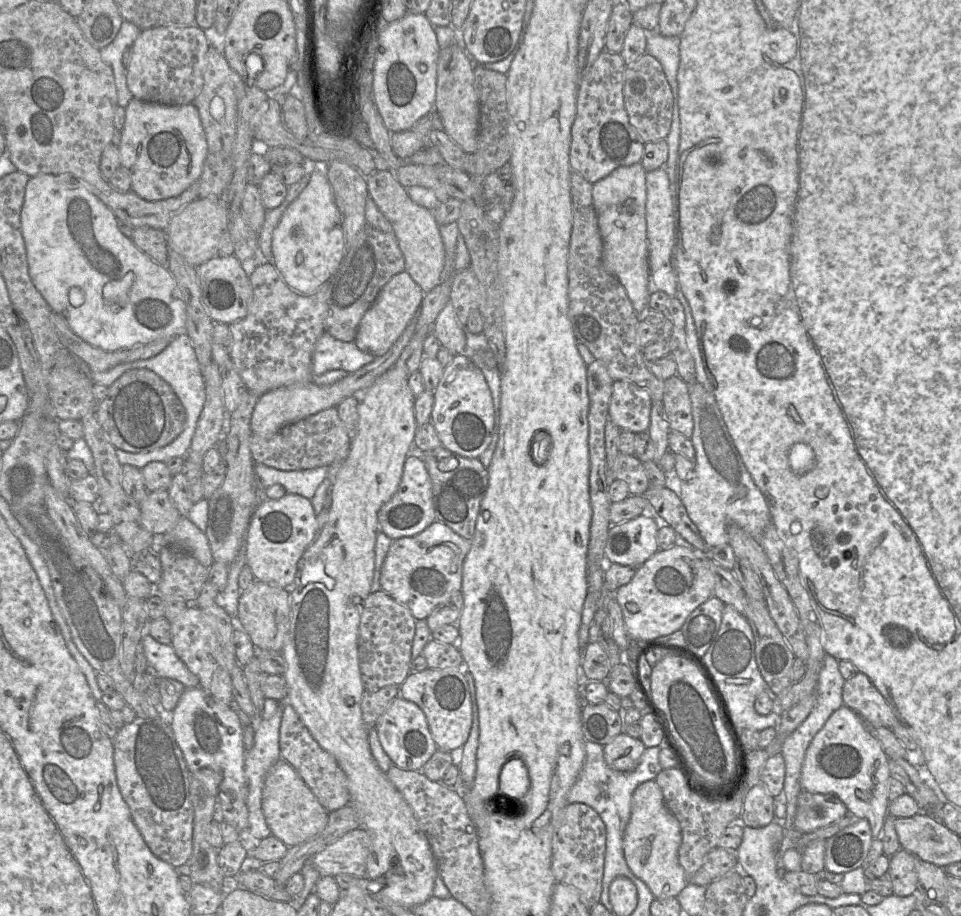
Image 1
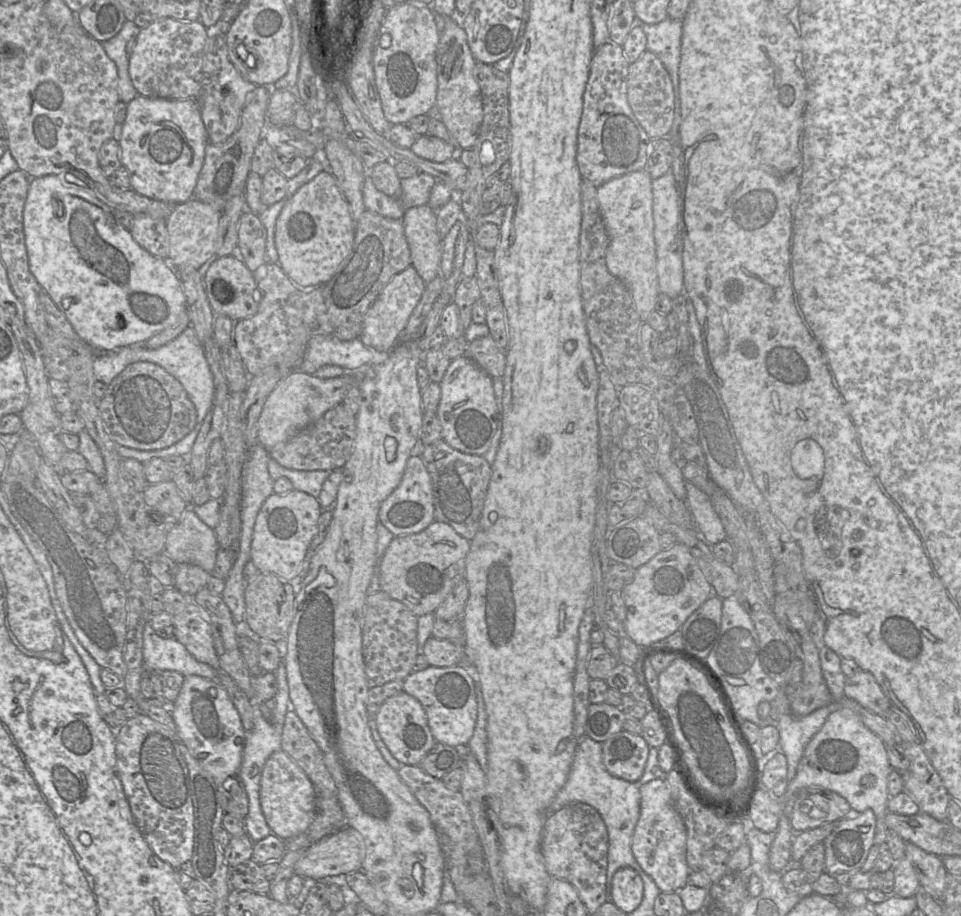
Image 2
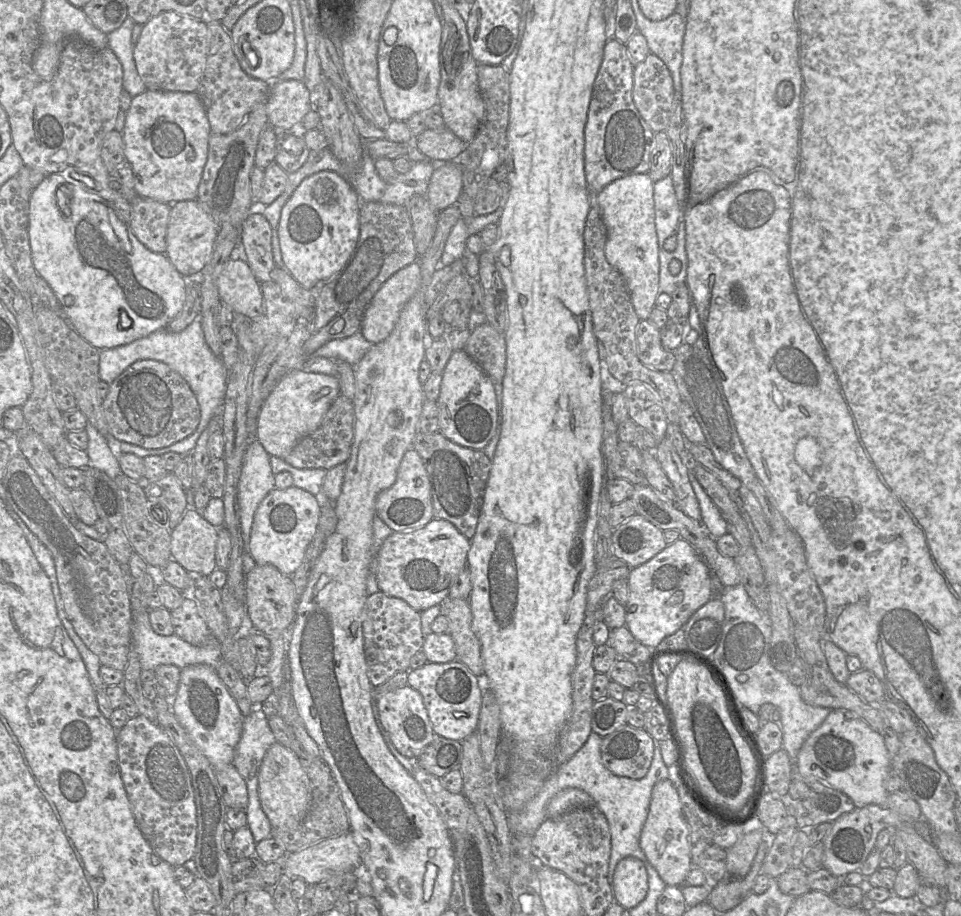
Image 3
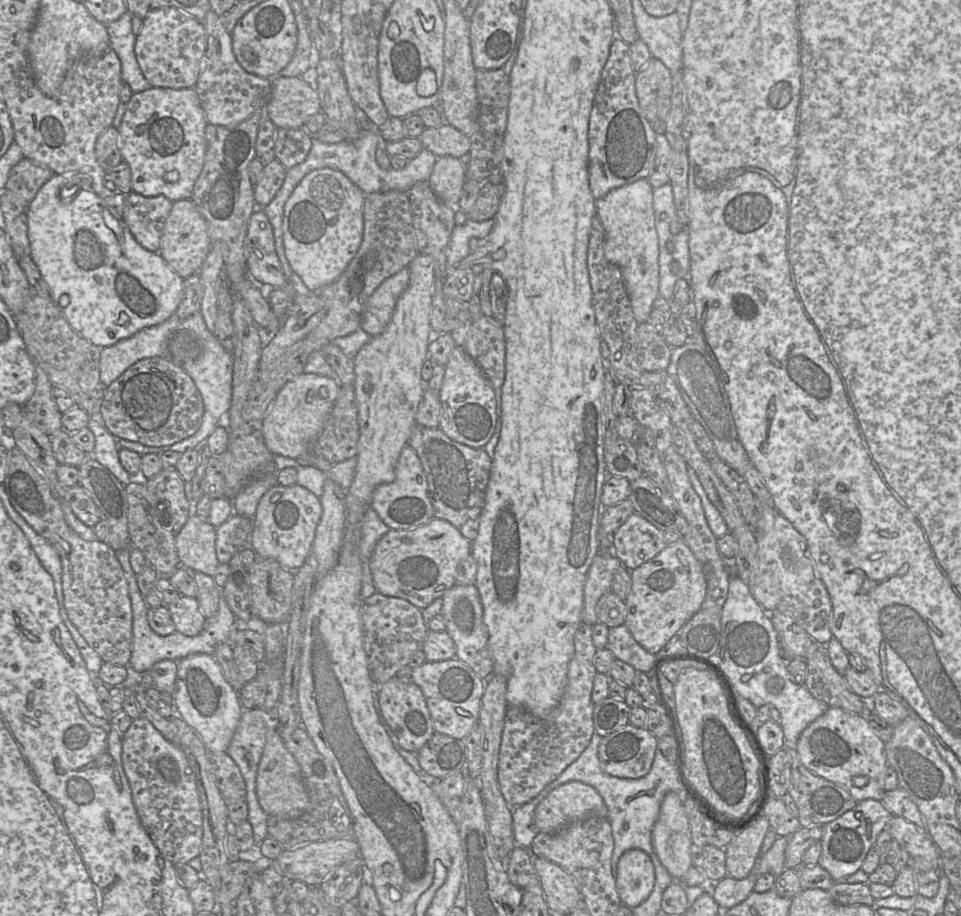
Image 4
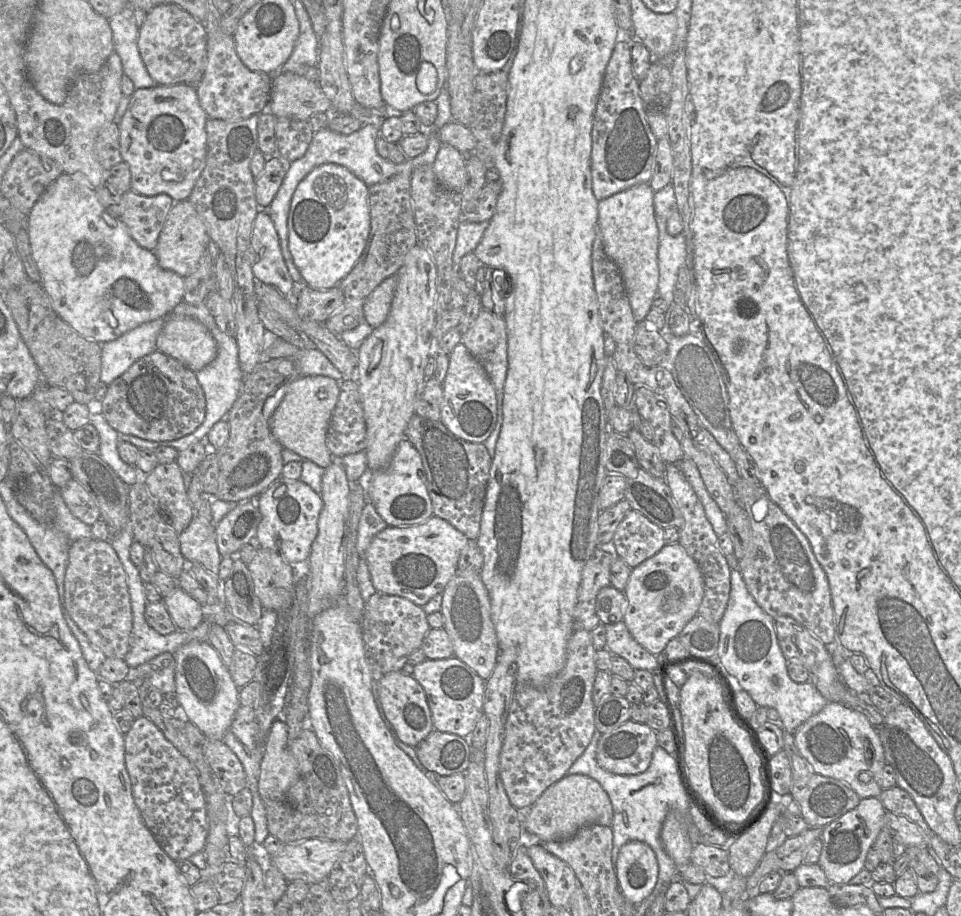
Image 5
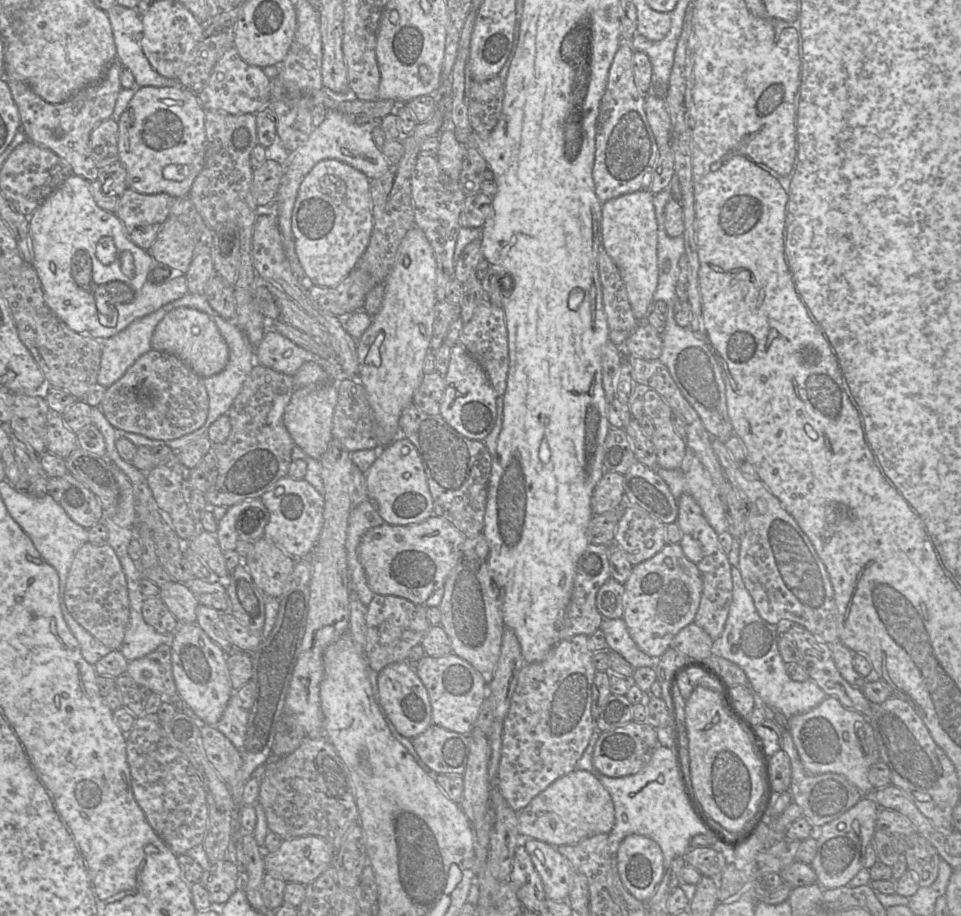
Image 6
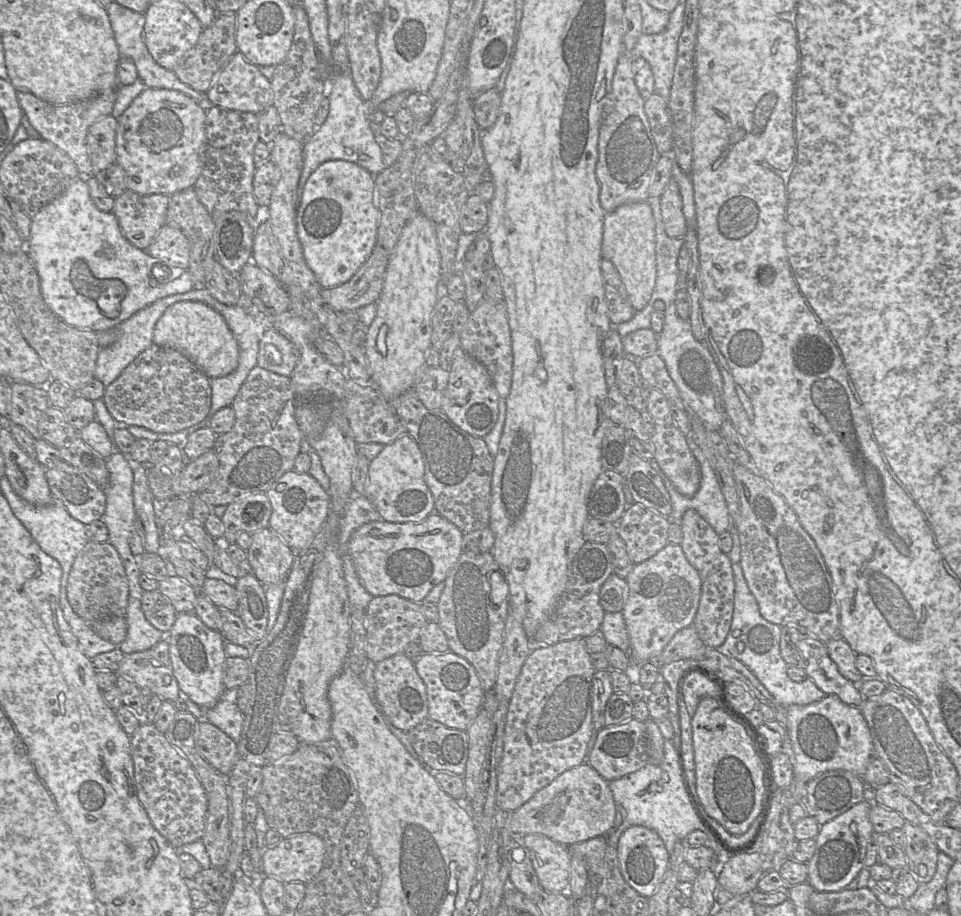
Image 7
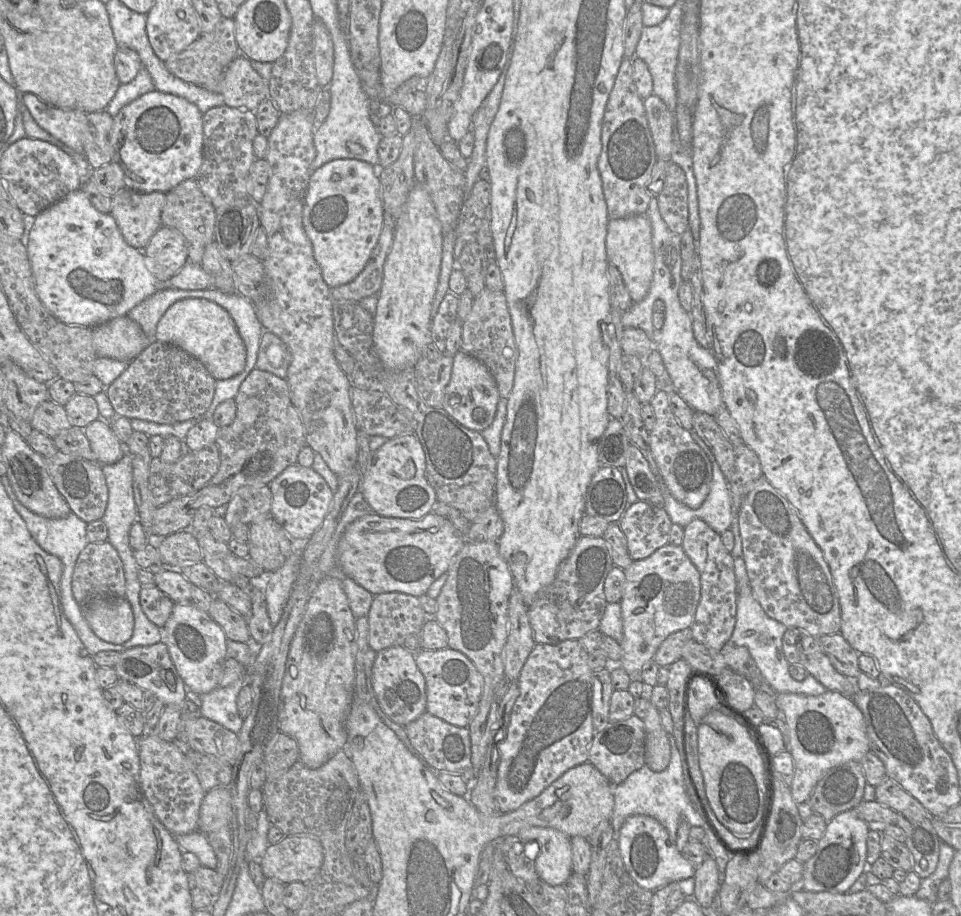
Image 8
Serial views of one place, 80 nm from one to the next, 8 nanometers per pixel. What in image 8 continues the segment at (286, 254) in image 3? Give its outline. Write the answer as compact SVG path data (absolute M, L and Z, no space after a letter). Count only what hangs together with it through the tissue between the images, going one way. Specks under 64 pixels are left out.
M345 158L331 160L311 174L303 210L303 227L312 243L323 280L331 289L351 282L361 273L379 240L384 207L378 168L362 160Z

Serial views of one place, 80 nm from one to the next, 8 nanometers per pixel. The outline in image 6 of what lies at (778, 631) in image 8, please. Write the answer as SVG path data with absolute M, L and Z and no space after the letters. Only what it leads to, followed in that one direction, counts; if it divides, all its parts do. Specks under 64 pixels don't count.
M733 538L731 550L727 554L728 561L732 566L732 602L723 632L720 637L714 641L712 654L719 655L738 665L745 672L751 684L752 692L758 695L761 700L771 708L776 708L781 711L787 719L795 715L809 712L810 710L818 706L827 697L827 695L811 678L805 681L794 681L788 675L786 671L786 663L782 659L781 654L778 650L776 625L770 624L760 617L754 605L753 598L745 588L741 572L737 567L739 564L739 552L740 541L739 539Z

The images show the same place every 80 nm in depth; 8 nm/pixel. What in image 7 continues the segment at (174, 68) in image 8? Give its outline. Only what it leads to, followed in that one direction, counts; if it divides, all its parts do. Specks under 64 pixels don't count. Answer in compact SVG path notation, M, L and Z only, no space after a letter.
M218 13L215 21L203 29L198 42L177 62L172 70L176 76L192 89L206 93L216 76L238 51L236 45L237 13Z

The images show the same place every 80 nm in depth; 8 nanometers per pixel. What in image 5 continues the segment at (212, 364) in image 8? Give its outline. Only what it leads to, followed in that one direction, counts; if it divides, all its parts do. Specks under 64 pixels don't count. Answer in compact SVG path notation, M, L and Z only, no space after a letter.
M189 317L166 322L157 336L156 349L194 372L212 362L217 353L206 326Z

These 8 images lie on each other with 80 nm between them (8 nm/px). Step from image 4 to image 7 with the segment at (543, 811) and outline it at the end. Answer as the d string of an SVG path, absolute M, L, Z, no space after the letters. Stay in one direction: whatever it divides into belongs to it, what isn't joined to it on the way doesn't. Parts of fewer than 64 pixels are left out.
M588 762L571 768L509 816L509 830L515 836L543 834L564 845L580 843L597 836L606 836L614 826L616 808L609 782Z

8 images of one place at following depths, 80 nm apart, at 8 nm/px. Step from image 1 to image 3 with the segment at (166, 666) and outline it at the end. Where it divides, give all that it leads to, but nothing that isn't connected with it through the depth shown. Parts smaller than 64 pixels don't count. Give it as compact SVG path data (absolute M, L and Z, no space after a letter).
M149 611L136 612L132 619L131 648L138 654L142 670L154 670L159 665L166 664L177 666L180 669L189 665L205 664L217 669L222 661L221 646L217 641L212 639L202 646L194 646L175 634L170 636L159 635L153 631L150 625Z

